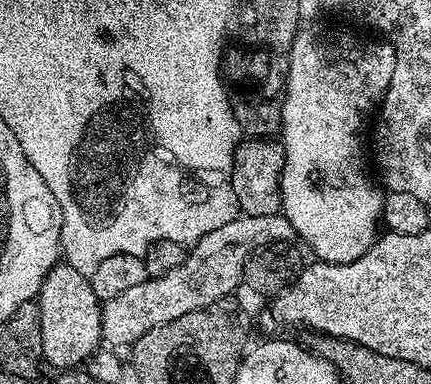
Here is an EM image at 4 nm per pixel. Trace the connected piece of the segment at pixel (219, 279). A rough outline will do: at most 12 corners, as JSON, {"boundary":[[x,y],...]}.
{"boundary":[[240,214],[163,277],[105,301],[103,341],[225,301],[246,259],[294,239],[284,215]]}

